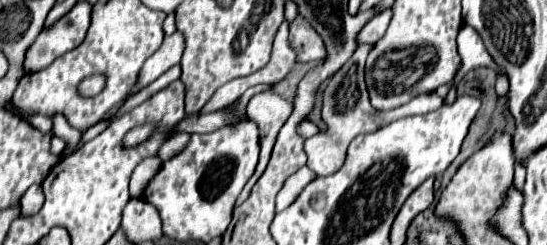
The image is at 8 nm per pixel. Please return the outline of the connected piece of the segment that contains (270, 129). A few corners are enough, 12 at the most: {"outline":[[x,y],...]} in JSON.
{"outline":[[273,90],[255,94],[246,114],[259,126],[259,164],[265,170],[277,132],[293,112]]}

